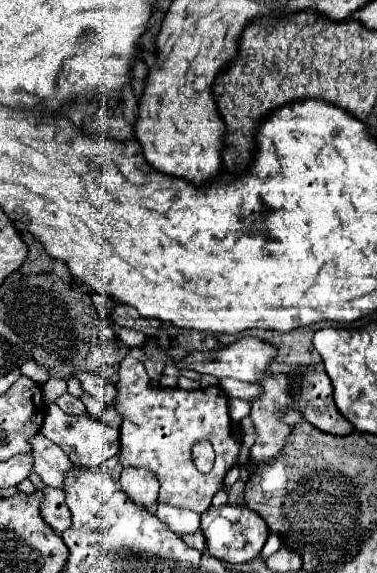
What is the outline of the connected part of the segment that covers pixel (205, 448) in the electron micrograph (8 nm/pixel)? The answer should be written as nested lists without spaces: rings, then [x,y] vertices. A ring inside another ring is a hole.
[[[200,441],[194,445],[192,449],[192,457],[194,457],[194,463],[200,471],[210,471],[212,465],[214,465],[214,449],[208,441]]]

